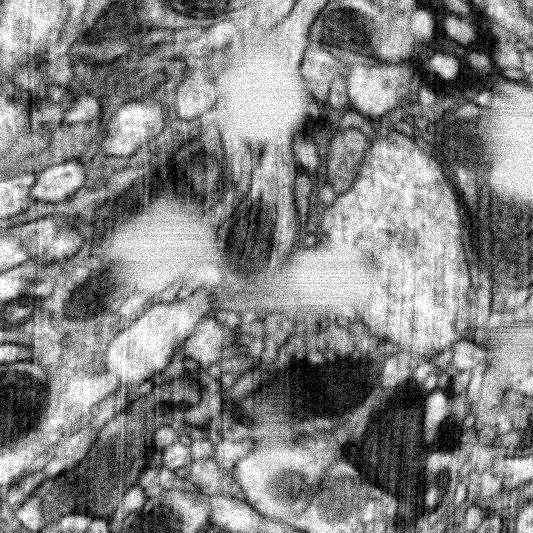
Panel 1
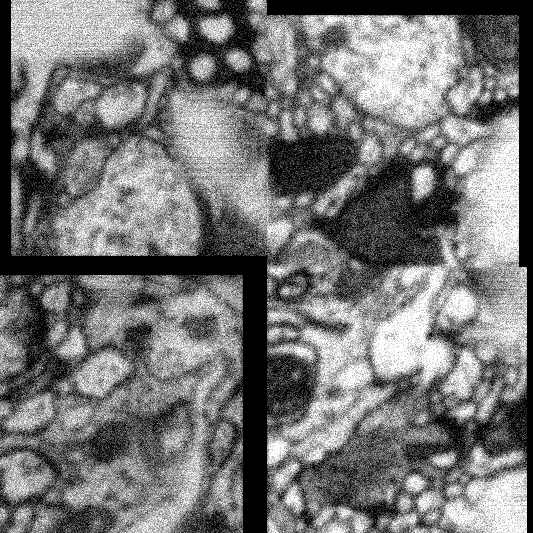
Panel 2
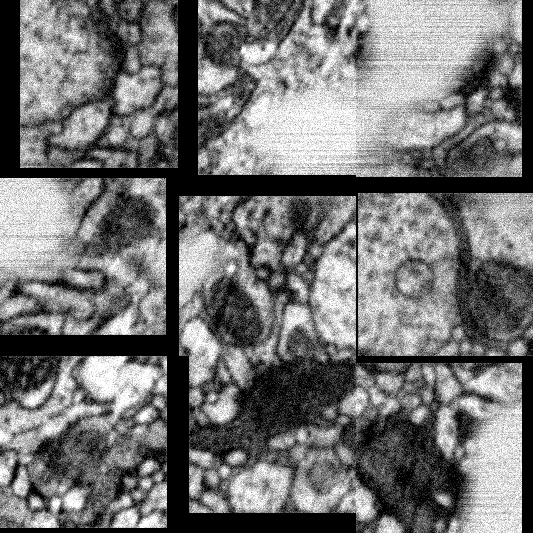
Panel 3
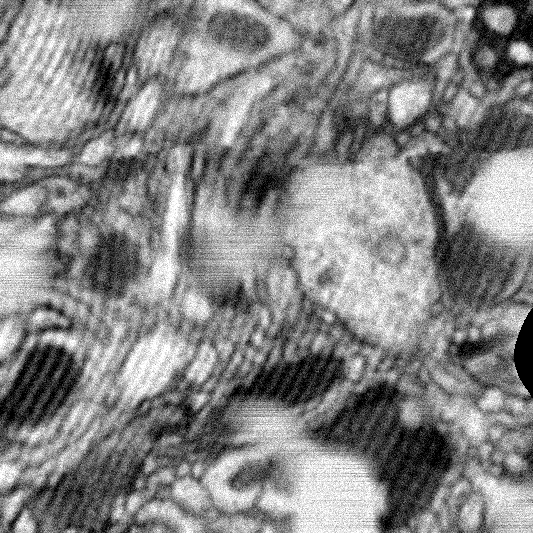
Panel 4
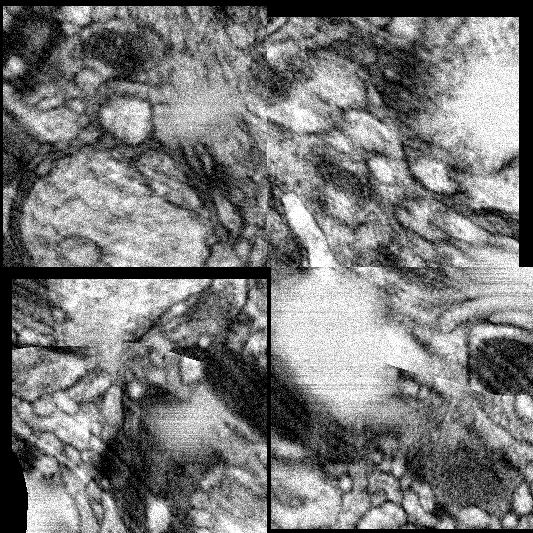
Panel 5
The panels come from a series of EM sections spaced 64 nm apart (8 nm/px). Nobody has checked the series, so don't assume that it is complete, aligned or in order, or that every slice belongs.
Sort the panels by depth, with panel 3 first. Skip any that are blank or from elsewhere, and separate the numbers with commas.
3, 5, 4, 2, 1

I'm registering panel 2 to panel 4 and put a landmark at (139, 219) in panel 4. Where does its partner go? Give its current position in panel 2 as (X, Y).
(139, 478)

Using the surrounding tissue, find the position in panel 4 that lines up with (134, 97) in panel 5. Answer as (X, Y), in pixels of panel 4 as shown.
(404, 83)

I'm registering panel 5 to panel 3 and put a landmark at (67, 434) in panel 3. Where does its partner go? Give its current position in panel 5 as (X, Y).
(485, 448)

